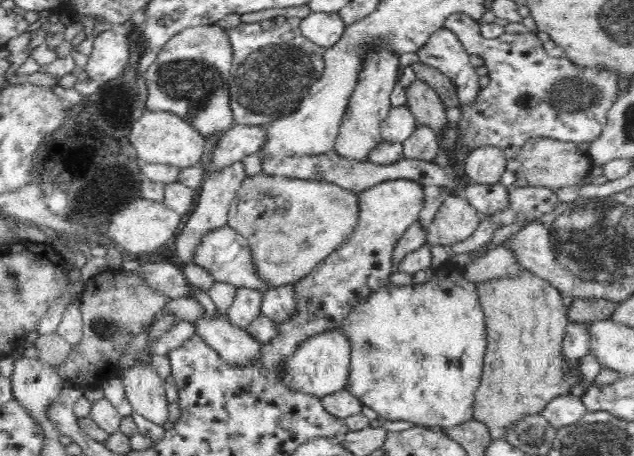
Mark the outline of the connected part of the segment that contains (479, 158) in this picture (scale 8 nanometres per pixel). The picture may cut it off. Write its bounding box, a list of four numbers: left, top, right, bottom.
[465,147,507,184]

